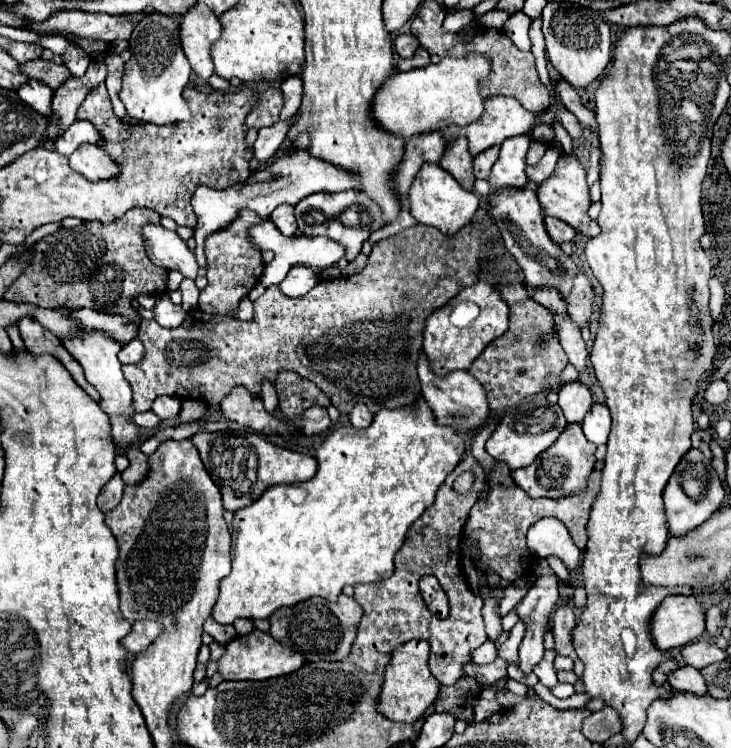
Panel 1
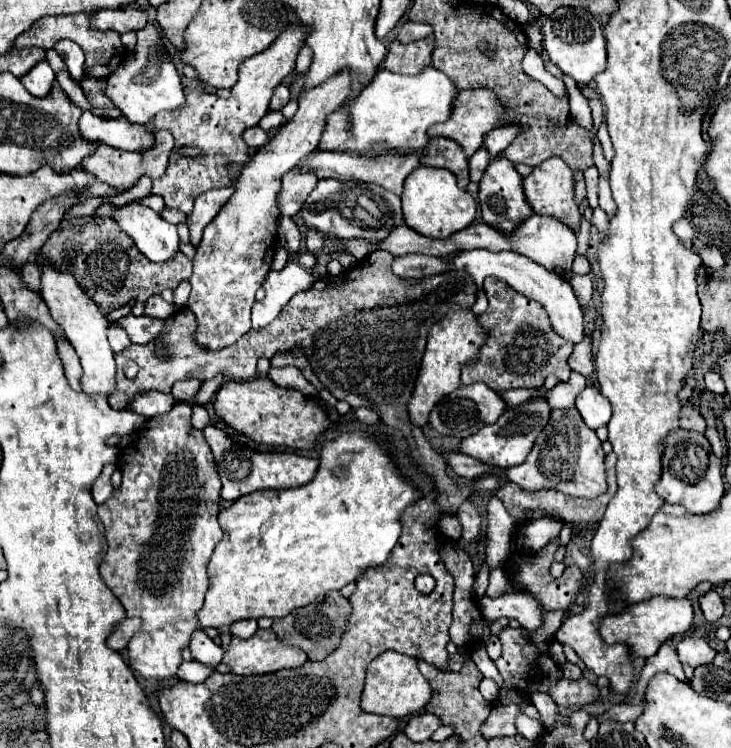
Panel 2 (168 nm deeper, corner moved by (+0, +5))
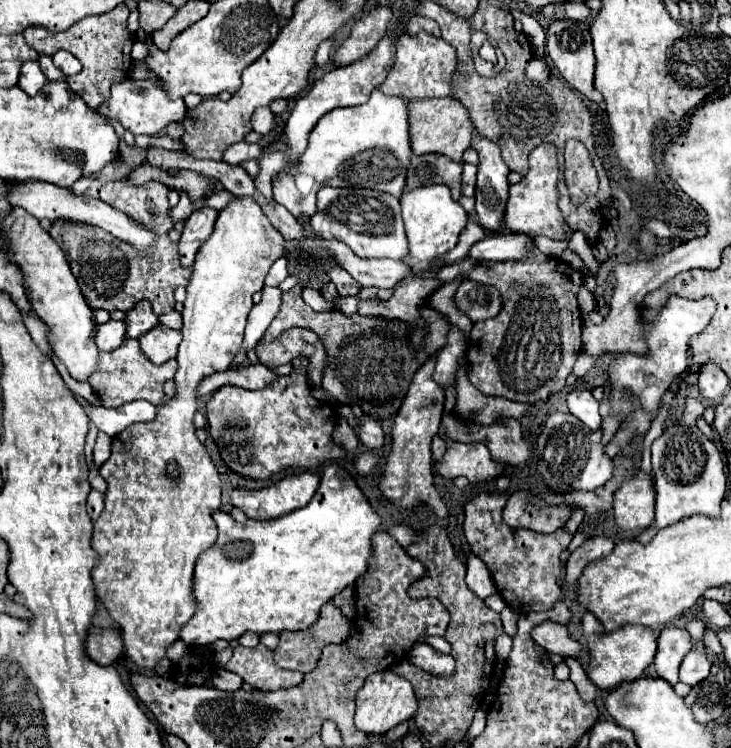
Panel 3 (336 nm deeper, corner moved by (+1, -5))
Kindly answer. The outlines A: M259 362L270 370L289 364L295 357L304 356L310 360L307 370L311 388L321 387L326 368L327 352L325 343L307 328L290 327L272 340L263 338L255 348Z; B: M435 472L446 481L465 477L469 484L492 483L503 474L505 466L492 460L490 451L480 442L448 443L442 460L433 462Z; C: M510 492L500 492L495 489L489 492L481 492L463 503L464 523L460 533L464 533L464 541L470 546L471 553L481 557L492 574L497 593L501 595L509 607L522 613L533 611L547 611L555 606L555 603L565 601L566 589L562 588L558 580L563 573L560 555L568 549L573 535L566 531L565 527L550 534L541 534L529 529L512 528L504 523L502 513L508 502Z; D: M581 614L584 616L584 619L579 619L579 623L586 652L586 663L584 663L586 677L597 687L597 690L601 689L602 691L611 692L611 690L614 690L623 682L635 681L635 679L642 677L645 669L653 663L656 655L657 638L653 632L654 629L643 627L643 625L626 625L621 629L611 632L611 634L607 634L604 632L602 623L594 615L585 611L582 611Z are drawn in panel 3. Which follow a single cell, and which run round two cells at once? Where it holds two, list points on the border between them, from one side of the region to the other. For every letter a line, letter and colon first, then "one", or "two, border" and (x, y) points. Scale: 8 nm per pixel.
A: one
B: one
C: one
D: one

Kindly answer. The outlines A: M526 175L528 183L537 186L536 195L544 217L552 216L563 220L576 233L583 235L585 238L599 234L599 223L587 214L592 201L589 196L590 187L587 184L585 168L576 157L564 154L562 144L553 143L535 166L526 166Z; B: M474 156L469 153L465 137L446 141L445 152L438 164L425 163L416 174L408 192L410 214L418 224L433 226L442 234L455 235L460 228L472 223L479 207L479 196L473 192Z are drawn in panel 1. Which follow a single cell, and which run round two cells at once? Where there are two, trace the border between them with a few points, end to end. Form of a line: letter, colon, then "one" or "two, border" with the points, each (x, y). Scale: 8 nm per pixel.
A: two, border (563, 154), (558, 158), (552, 172), (537, 186)
B: two, border (438, 165), (465, 189), (472, 191)

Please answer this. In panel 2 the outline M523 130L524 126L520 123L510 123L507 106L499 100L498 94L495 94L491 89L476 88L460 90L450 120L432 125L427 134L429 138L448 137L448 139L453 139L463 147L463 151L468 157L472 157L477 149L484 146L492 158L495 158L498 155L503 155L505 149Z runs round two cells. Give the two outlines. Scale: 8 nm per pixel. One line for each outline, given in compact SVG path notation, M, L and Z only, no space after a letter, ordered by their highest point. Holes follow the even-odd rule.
M485 88L460 90L450 120L432 125L427 134L429 138L448 137L448 139L453 139L463 147L463 151L468 157L472 157L475 151L483 146L489 132L498 127L504 127L509 122L510 114L508 114L507 106L499 100L498 94L495 94L493 90Z
M509 122L504 127L498 127L498 129L493 129L493 131L489 132L483 146L488 149L492 158L503 155L505 149L511 145L515 137L518 137L523 130L524 126L520 123Z

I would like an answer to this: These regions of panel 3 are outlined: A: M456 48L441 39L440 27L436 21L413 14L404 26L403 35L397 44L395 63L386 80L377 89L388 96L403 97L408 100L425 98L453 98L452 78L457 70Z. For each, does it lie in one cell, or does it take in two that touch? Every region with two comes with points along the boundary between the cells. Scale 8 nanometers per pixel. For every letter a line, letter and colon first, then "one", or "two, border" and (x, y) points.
A: two, border (404, 31), (416, 34), (420, 30), (425, 30), (440, 38)

